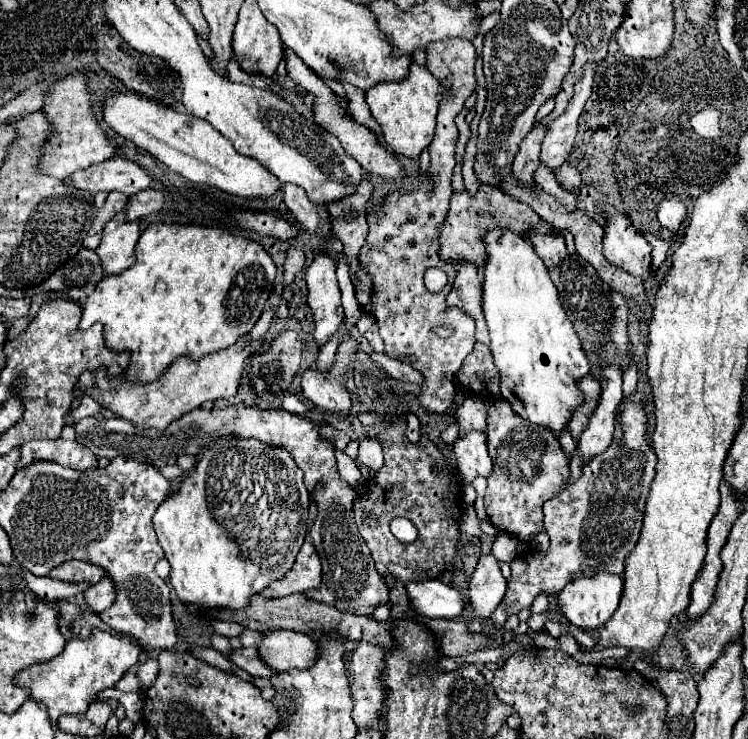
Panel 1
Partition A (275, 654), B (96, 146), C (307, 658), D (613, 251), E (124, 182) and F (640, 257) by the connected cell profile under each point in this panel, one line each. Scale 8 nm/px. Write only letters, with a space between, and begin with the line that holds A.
A C
B
D F
E

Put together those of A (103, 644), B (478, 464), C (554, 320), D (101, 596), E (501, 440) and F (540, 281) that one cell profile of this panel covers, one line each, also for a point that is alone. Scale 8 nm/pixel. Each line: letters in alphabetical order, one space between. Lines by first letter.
A
B
C F
D
E

